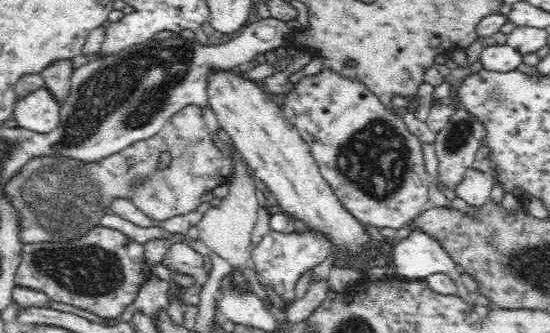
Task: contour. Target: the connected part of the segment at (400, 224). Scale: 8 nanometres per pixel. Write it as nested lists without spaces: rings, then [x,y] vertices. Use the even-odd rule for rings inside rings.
[[[331,69],[318,75],[303,76],[294,91],[286,93],[285,118],[300,132],[310,146],[322,177],[334,189],[342,205],[361,223],[390,229],[418,229],[415,219],[428,209],[432,178],[426,170],[422,143],[414,136],[402,117],[386,108],[362,82],[348,80]]]

